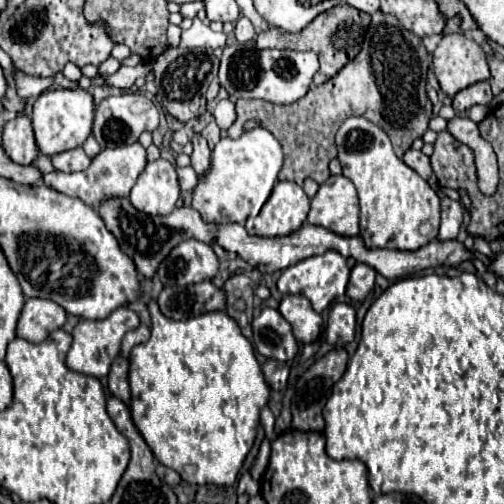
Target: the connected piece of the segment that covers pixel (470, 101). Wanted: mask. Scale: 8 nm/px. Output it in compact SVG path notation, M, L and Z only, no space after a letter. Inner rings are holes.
M481 81L481 83L475 83L475 85L469 85L467 89L459 91L455 97L453 97L453 109L457 109L459 113L465 113L469 107L481 103L481 105L489 105L493 99L491 95L491 87L487 81Z

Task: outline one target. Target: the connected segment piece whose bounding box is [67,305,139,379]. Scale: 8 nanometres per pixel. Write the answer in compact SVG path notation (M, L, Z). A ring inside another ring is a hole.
M125 305L115 309L107 319L101 319L101 321L81 319L73 329L73 345L67 353L67 367L71 367L77 373L83 373L83 375L93 375L97 379L105 377L109 373L113 359L117 357L117 353L121 349L121 341L123 341L125 333L131 329L137 329L137 327L139 327L139 315Z

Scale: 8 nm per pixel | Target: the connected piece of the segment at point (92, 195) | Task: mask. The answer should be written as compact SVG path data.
M141 143L133 145L121 145L113 149L103 149L97 157L93 157L91 165L85 171L75 171L75 173L61 173L61 171L51 171L43 175L43 183L47 187L53 187L59 193L79 197L83 203L89 207L97 209L103 201L111 197L127 197L131 187L135 185L137 177L145 169L147 159L145 159L145 149Z

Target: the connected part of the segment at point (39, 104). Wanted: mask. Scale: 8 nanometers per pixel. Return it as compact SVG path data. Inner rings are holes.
M49 89L43 91L37 101L33 103L33 129L35 129L35 141L43 155L57 155L75 147L81 147L85 139L91 135L95 115L95 103L93 95L85 89Z

